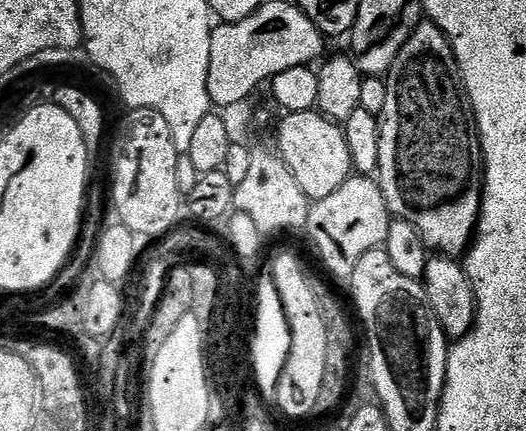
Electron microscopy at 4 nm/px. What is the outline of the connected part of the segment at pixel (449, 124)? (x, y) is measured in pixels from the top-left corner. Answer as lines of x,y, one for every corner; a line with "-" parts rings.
421,20
414,28
414,32
406,40
406,44
400,49
400,55
394,60
391,70
387,75
388,91
386,92
386,108
378,115
380,124
380,147
378,148
378,181
380,191
388,205
388,212
393,218
401,218
414,228
418,228
420,235
424,237
425,244
433,251
449,256
460,256
469,249
474,235
478,229
480,220
480,204
484,197
484,149
480,143
480,130
476,127
476,113
472,110
472,104
468,101
464,89
464,79
460,76
460,65
452,51
452,45
444,32
435,24
427,20

